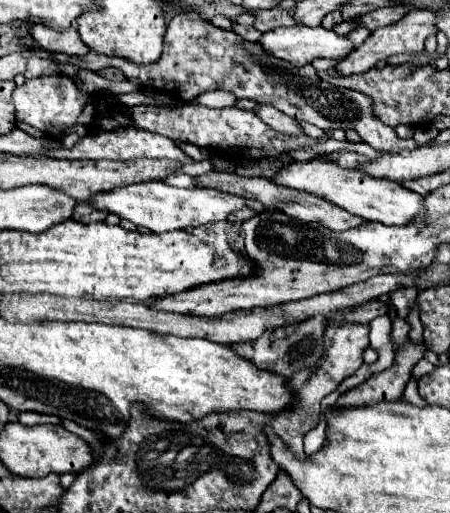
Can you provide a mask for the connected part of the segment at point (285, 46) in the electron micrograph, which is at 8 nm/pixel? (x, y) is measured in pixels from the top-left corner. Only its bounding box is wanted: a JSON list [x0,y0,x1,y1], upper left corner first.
[257,26,353,66]

